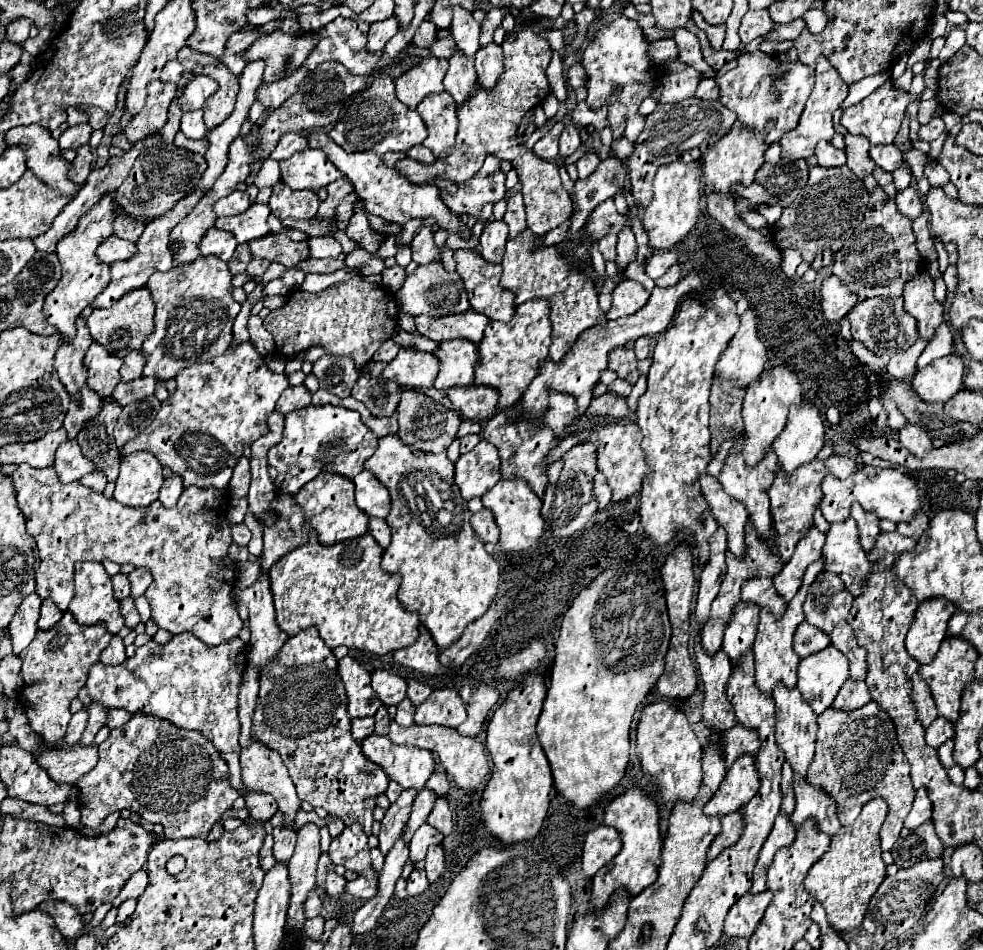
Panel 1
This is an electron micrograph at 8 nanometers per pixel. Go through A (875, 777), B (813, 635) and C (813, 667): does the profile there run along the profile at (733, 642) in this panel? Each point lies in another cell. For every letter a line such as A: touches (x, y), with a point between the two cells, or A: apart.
A: apart
B: apart
C: apart

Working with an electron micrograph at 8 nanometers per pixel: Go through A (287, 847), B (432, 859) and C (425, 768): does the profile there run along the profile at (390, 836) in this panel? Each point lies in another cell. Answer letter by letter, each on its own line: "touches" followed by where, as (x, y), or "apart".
A: apart
B: apart
C: touches (412, 788)

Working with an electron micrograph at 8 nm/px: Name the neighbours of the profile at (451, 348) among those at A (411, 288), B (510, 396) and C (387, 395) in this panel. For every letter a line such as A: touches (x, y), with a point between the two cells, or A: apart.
A: apart
B: touches (476, 364)
C: apart

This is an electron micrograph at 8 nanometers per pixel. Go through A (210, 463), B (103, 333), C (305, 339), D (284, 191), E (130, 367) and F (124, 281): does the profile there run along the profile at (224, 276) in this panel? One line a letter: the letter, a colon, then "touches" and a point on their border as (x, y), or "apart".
A: touches (204, 362)
B: touches (153, 315)
C: apart
D: apart
E: touches (144, 362)
F: touches (158, 271)

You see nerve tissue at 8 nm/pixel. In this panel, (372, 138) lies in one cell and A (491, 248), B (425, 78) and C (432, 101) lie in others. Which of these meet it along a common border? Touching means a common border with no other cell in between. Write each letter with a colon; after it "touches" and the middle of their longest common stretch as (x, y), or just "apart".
A: apart
B: touches (399, 99)
C: touches (424, 124)

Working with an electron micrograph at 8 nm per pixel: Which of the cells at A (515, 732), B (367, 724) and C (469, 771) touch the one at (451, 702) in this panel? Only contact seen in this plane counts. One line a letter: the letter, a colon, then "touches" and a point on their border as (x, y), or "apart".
A: apart
B: apart
C: touches (434, 724)

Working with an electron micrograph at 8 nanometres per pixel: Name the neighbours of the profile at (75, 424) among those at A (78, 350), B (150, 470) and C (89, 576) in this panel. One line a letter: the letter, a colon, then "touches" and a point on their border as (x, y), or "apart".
A: touches (78, 394)
B: apart
C: apart

